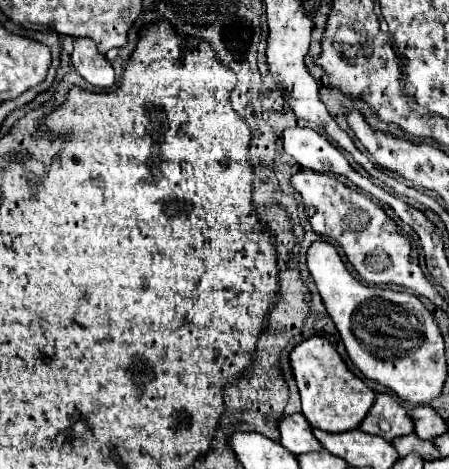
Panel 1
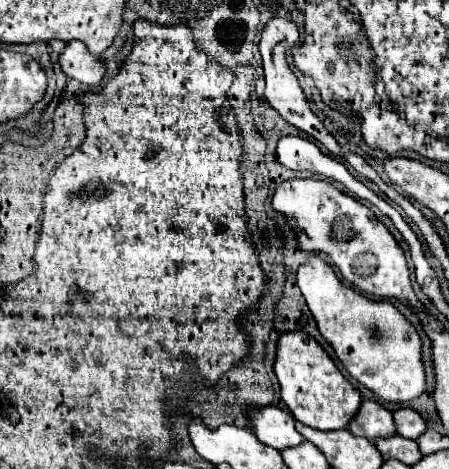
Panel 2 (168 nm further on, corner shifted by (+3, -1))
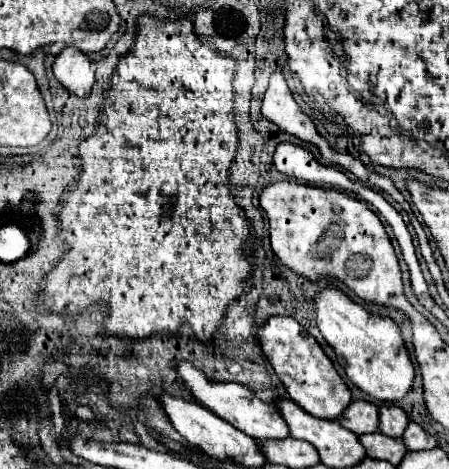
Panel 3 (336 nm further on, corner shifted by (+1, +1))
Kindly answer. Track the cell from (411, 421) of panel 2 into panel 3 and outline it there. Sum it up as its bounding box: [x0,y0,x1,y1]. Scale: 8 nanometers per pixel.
[380,407,410,437]

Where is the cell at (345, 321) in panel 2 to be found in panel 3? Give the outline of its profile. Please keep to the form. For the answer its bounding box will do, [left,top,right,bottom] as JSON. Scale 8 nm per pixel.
[314,283,414,401]

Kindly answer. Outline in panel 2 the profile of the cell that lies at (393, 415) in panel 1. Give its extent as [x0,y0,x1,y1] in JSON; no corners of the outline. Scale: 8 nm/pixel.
[348,399,396,441]

